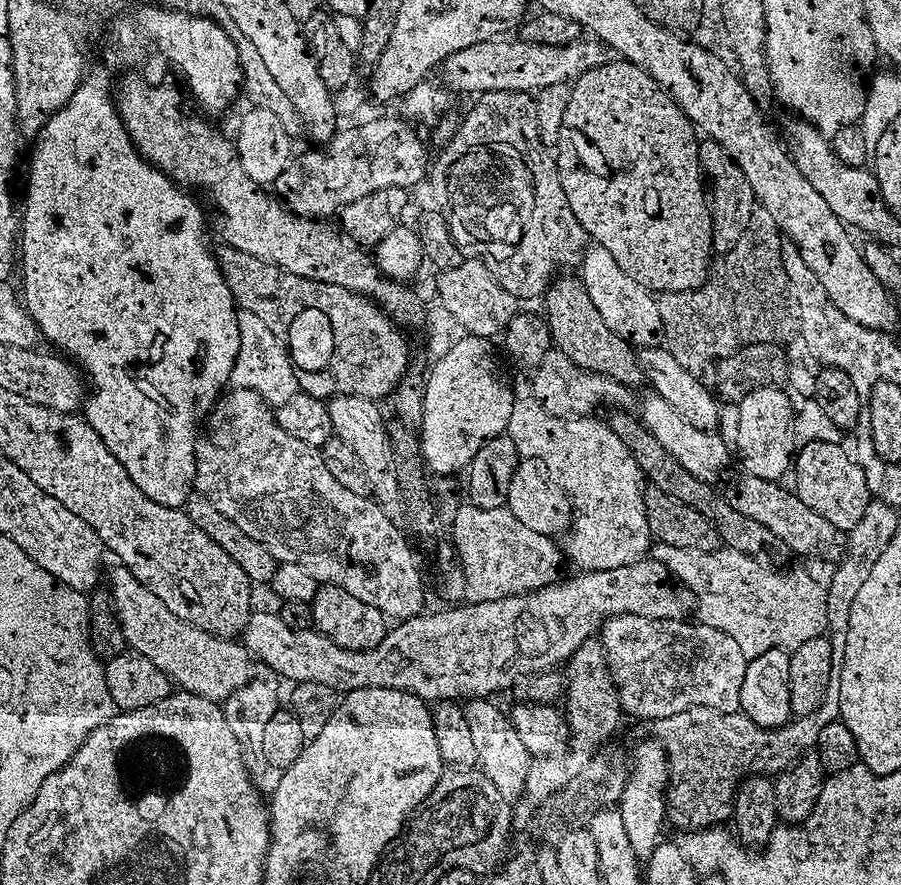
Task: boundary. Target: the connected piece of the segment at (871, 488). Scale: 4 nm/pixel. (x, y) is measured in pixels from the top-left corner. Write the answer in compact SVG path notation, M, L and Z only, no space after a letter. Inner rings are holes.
M843 439L827 440L821 444L813 444L807 449L808 452L799 461L800 464L800 486L799 491L805 500L808 501L822 515L836 522L837 525L847 526L859 529L864 521L872 514L877 507L878 490L870 478L870 470L866 466L863 455L859 451L856 452L848 444L843 444Z

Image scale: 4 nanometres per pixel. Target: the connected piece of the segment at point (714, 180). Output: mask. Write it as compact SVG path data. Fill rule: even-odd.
M715 146L705 151L702 155L704 167L704 179L708 185L710 199L712 201L712 246L711 255L722 258L742 242L746 234L746 226L750 226L750 218L754 218L758 207L758 189L750 174L723 147ZM757 196L757 200L756 200Z

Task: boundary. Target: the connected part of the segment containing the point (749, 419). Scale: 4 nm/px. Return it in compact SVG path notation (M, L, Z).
M787 383L760 386L750 391L739 405L740 436L738 443L749 465L760 474L784 472L797 459L796 421L798 412L792 405L792 392Z

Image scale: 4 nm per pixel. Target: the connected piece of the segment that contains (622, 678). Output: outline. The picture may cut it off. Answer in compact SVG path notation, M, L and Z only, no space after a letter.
M630 613L623 617L622 622L624 629L617 634L612 646L610 644L607 657L618 692L620 711L625 717L665 720L687 704L705 704L727 712L743 709L746 670L750 657L746 646L742 646L738 638L726 634L726 630L707 618L675 620Z

